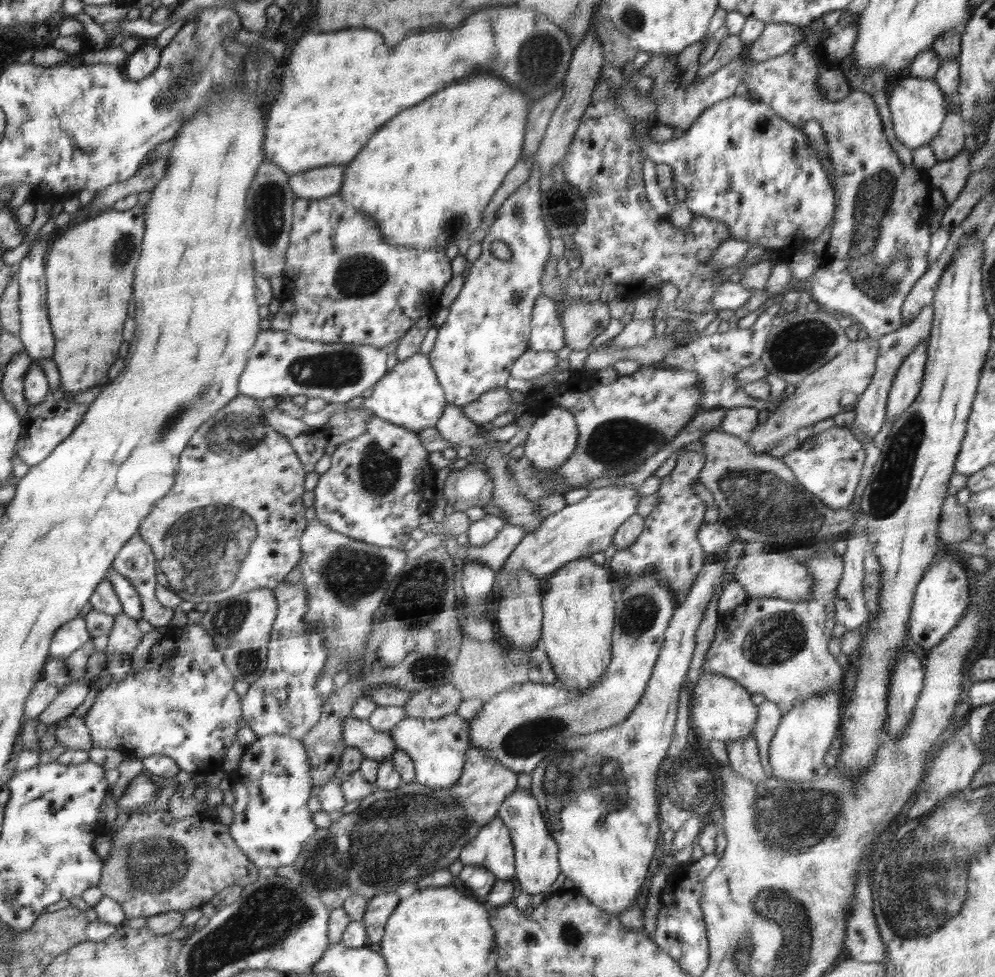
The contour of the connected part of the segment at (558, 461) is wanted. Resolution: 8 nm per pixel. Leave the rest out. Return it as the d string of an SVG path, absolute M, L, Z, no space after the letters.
M544 407L537 414L536 420L528 431L526 444L524 444L524 457L529 458L539 470L559 468L560 465L568 462L578 448L579 429L575 415L565 408Z

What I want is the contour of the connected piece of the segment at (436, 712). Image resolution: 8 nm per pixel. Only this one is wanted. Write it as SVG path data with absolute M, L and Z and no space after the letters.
M449 683L412 693L402 708L409 718L440 719L455 714L463 699L460 690Z

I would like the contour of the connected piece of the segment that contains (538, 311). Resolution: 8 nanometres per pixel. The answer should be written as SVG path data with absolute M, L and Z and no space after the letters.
M544 293L538 296L532 310L528 349L536 352L557 352L565 346L563 328L556 310L556 303L552 302L548 296Z

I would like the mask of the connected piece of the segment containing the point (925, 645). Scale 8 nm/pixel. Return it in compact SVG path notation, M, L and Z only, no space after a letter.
M952 555L940 557L928 567L916 585L913 605L907 622L907 634L909 640L922 648L925 653L944 641L947 634L960 622L971 602L972 587L968 583L971 574L963 567L962 560Z

